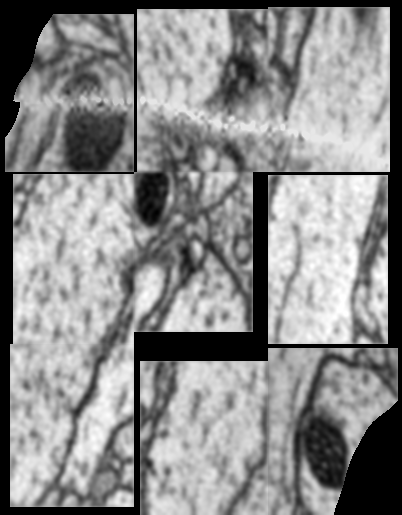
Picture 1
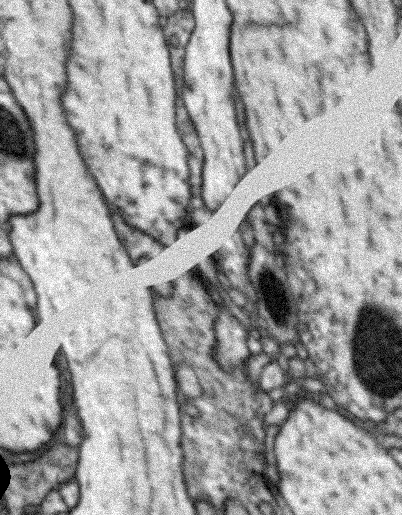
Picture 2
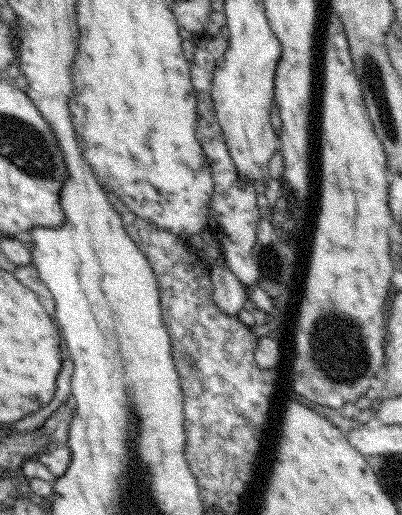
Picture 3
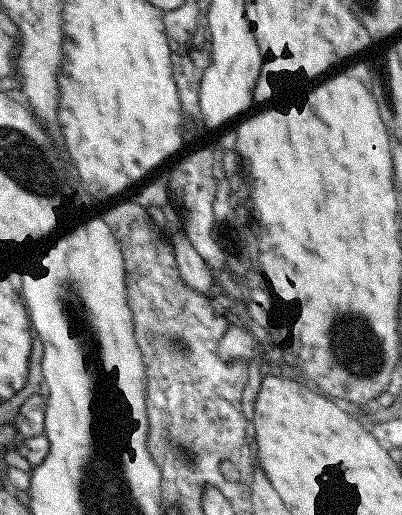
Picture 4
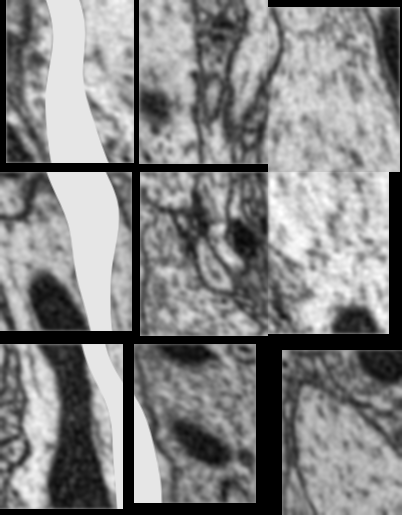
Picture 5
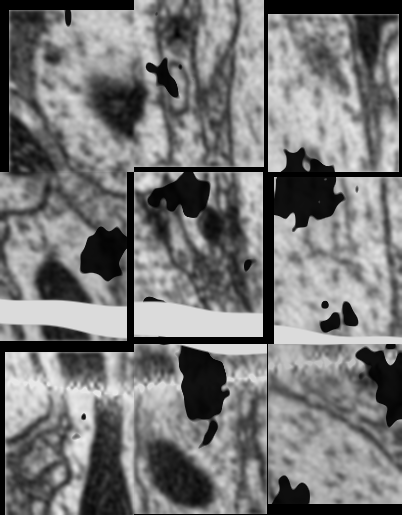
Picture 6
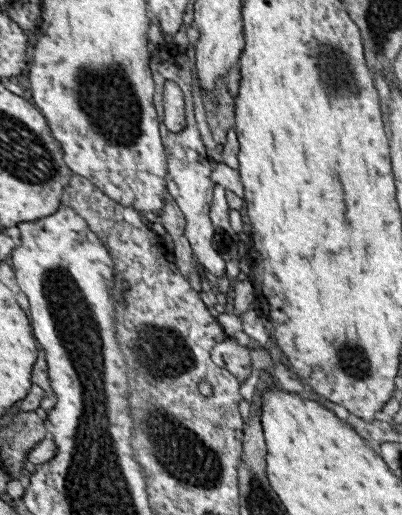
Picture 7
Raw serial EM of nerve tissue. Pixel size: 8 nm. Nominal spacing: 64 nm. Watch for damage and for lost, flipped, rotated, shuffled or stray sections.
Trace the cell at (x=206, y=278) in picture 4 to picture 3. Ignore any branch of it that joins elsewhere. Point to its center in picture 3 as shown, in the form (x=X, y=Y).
(x=230, y=294)

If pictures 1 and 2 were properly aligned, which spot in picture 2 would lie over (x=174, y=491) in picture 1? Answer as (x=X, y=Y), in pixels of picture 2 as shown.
(x=136, y=37)

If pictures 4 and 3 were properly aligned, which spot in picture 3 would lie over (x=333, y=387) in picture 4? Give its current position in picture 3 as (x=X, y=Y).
(x=308, y=391)

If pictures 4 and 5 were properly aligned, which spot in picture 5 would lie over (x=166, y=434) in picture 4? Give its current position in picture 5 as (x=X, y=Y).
(x=183, y=429)

